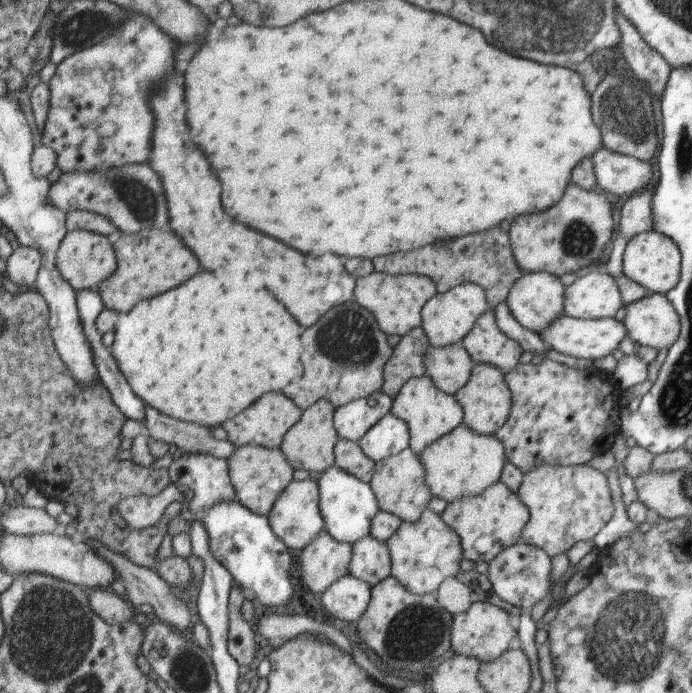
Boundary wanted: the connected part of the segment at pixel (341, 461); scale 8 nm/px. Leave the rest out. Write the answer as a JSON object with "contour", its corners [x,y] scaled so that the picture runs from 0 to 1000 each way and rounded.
{"contour":[[[490,635],[486,641],[484,654],[486,668],[483,671],[487,675],[516,688],[516,693],[533,696],[542,667],[522,652],[513,636]]]}

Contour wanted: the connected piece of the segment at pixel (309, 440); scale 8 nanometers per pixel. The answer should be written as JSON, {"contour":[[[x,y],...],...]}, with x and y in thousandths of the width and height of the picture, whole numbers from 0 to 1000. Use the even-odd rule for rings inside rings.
{"contour":[[[458,577],[449,587],[438,592],[432,606],[412,623],[405,638],[406,652],[415,659],[418,670],[425,677],[444,678],[444,681],[464,681],[481,670],[481,654],[484,635],[487,635],[486,620],[478,612],[478,597],[481,597],[480,583],[474,577]]]}

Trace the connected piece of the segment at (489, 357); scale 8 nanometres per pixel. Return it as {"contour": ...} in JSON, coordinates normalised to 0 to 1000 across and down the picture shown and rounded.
{"contour":[[[710,444],[689,457],[665,496],[682,512],[685,521],[707,524],[731,540],[749,527],[753,514],[754,498],[724,479]]]}

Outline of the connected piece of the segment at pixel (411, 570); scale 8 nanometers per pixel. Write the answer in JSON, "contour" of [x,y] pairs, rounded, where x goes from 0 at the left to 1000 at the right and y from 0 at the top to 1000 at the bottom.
{"contour":[[[617,733],[600,753],[579,752],[574,768],[555,784],[565,802],[562,831],[571,833],[591,854],[603,859],[629,857],[637,837],[658,831],[660,825],[663,805],[666,805],[663,776],[630,739]]]}

